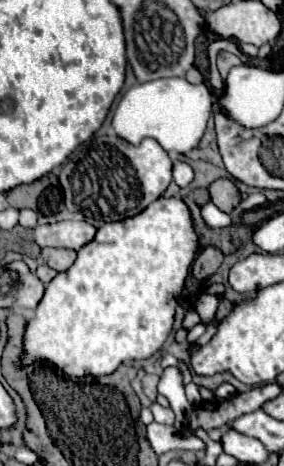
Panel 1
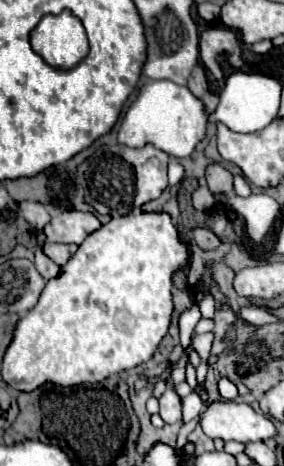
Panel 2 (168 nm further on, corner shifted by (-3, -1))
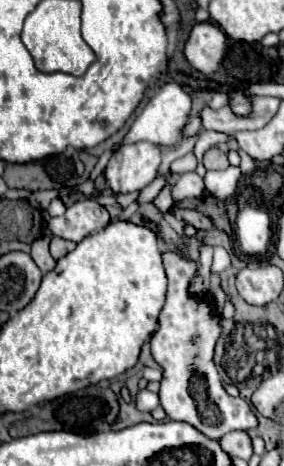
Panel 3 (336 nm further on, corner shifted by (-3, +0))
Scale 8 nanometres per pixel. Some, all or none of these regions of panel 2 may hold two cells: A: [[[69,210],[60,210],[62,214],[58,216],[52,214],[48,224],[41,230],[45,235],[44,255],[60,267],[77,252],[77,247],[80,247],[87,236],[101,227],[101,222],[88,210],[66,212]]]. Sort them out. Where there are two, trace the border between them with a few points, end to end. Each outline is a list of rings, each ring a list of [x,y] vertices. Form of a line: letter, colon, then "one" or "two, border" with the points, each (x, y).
A: two, border (45, 241), (74, 243), (77, 246)

